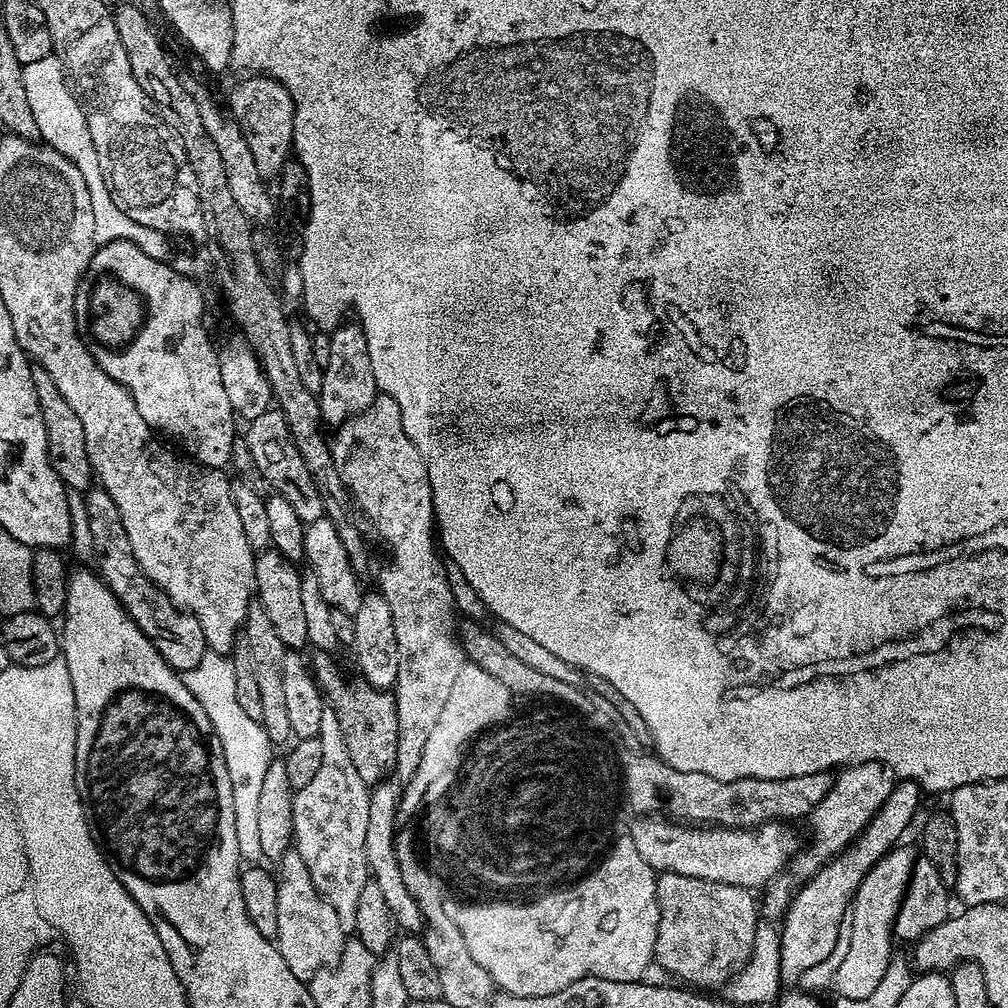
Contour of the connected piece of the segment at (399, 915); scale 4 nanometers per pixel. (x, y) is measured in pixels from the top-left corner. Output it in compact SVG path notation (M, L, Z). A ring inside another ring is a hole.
M385 778L371 789L370 819L366 825L366 858L371 879L382 890L386 903L390 906L392 917L397 925L404 927L408 934L416 934L424 927L424 919L418 910L418 902L410 890L406 890L406 882L402 882L402 870L398 868L396 857L396 834L398 823L396 821L396 808L399 806L402 788L395 779Z

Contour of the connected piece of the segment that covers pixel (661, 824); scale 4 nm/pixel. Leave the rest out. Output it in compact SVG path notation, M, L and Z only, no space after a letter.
M640 814L635 819L630 829L632 841L638 846L638 854L646 858L657 874L674 872L760 890L787 869L789 860L798 851L796 836L784 822L760 824L757 828L721 828L689 826L684 822L673 822L664 814Z

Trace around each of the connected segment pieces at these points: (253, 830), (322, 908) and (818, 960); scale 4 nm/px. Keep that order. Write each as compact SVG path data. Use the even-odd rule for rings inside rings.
M211 650L204 653L202 662L194 670L183 673L184 685L198 698L198 706L206 710L206 718L214 726L214 734L222 742L222 754L226 758L226 770L230 770L230 782L234 790L234 830L238 834L238 850L241 861L256 862L262 857L262 845L258 838L258 802L266 770L274 759L274 745L266 734L264 725L254 721L242 710L237 699L234 666L227 655Z
M295 850L288 851L278 862L278 934L274 941L280 949L286 966L294 973L294 978L311 980L323 968L333 968L344 949L346 929L338 922L338 914L330 902L314 886L306 862Z
M899 779L887 795L886 801L882 802L882 806L874 814L874 818L870 818L868 825L855 840L834 859L827 860L812 877L796 889L788 910L782 917L782 925L786 929L797 927L799 930L794 936L794 946L784 950L785 963L791 964L791 972L785 971L782 976L785 985L788 983L788 986L795 986L800 990L829 987L830 968L824 963L841 951L842 937L846 932L846 921L850 916L855 892L865 874L905 839L904 831L911 826L912 819L920 808L920 796L922 797L922 790L918 784L912 780ZM815 917L816 920L810 924L810 920Z

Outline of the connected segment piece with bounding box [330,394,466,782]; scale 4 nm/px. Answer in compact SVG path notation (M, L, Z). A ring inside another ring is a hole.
M383 394L377 395L368 409L349 417L335 432L330 447L340 483L356 499L377 538L392 555L392 565L380 572L378 590L389 603L398 642L398 676L394 685L398 754L394 772L406 782L414 774L414 766L422 762L426 740L434 726L438 726L458 670L466 663L458 635L456 600L438 547L428 461L406 434L398 402Z

